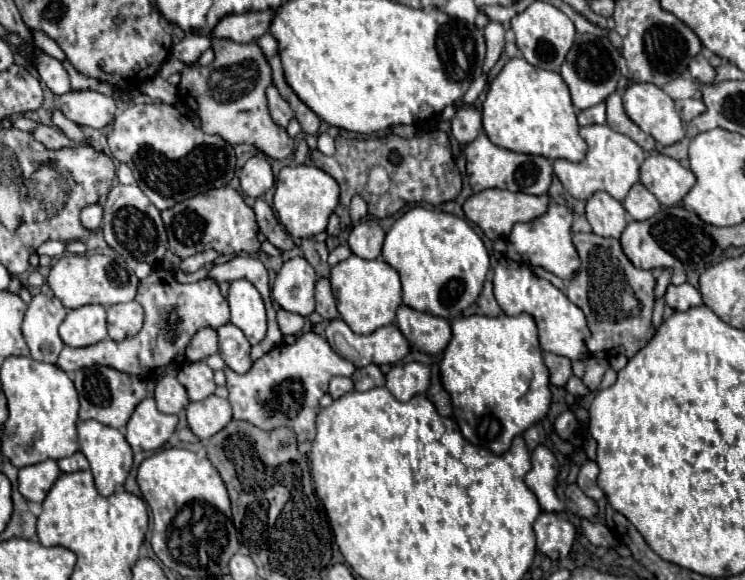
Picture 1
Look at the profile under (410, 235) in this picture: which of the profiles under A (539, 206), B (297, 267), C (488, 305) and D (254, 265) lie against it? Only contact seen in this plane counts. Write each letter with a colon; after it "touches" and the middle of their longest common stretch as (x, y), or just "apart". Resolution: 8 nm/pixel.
A: touches (468, 220)
B: apart
C: touches (477, 297)
D: apart

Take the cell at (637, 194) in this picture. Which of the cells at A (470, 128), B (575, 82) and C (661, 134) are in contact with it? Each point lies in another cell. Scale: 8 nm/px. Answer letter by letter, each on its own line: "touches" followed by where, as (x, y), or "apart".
A: apart
B: apart
C: apart

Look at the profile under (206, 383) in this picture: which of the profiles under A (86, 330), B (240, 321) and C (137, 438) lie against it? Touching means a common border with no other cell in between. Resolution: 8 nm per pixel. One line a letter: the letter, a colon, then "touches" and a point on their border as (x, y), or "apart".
A: apart
B: apart
C: apart

